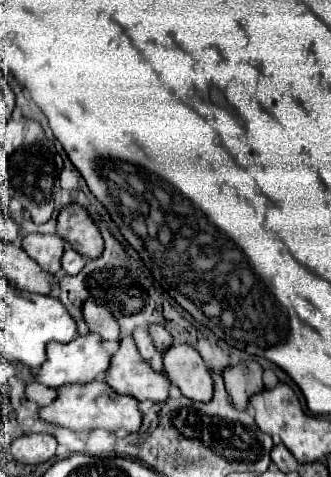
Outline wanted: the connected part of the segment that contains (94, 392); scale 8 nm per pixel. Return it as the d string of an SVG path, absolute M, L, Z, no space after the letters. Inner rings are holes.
M91 380L85 384L69 384L59 388L59 396L53 404L41 408L41 418L59 426L65 426L69 430L119 430L125 428L127 432L137 432L143 420L143 414L139 412L139 402L133 396L121 396L117 394L107 382L103 380Z

